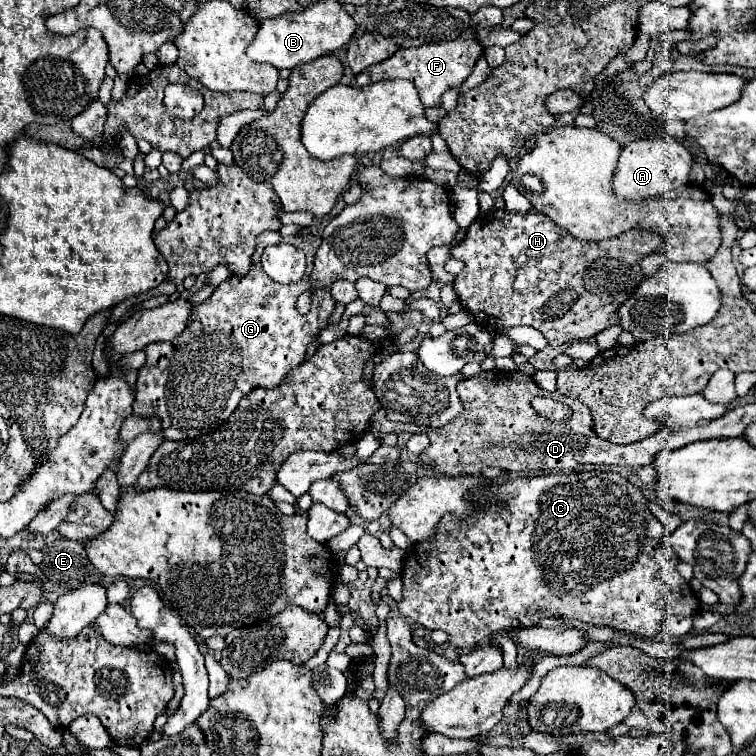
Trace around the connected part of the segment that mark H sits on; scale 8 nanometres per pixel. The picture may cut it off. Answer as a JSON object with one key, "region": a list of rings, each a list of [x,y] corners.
{"region":[[[491,209],[471,223],[465,239],[453,249],[453,257],[465,263],[465,269],[455,277],[453,287],[461,305],[473,315],[475,323],[491,335],[509,327],[529,325],[539,329],[547,337],[549,345],[561,347],[573,341],[591,339],[603,329],[619,323],[615,311],[627,297],[631,297],[643,279],[639,265],[641,259],[657,247],[657,235],[641,229],[631,229],[619,237],[603,241],[579,241],[535,209],[523,215],[515,215],[505,209]]]}

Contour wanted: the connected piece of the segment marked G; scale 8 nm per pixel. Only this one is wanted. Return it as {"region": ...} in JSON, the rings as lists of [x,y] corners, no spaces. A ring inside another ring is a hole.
{"region":[[[267,231],[259,235],[255,253],[253,253],[253,265],[245,277],[231,277],[223,281],[213,295],[197,305],[191,311],[191,317],[187,321],[187,329],[175,337],[175,341],[157,341],[147,345],[145,355],[147,363],[139,369],[137,377],[137,395],[133,403],[135,415],[159,415],[163,423],[163,435],[169,441],[183,441],[193,439],[197,435],[203,435],[215,427],[219,427],[237,407],[243,395],[253,391],[255,387],[269,387],[273,389],[283,381],[283,377],[291,371],[291,367],[297,367],[305,359],[307,345],[319,335],[319,331],[327,325],[329,317],[335,311],[335,299],[331,297],[329,289],[317,289],[313,291],[313,301],[309,313],[301,315],[295,307],[297,297],[303,291],[311,289],[311,269],[313,269],[313,257],[321,245],[321,237],[317,235],[297,235],[297,237],[283,237],[275,231]],[[269,243],[295,243],[295,247],[303,249],[307,253],[307,271],[305,277],[295,285],[279,285],[269,275],[265,275],[261,267],[261,253]]]}

